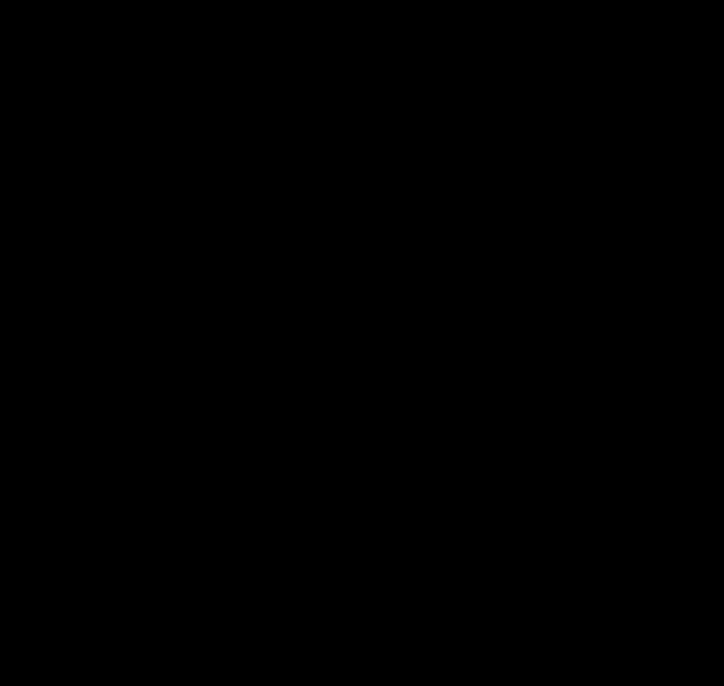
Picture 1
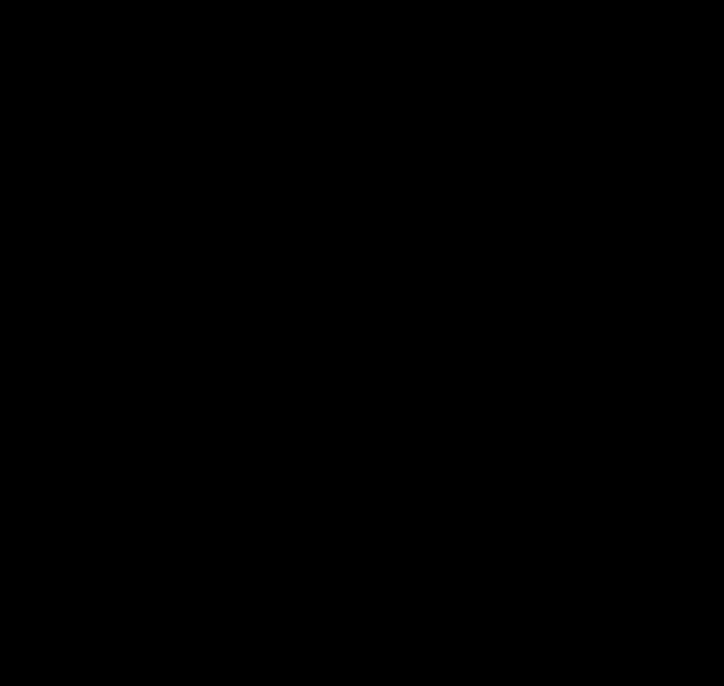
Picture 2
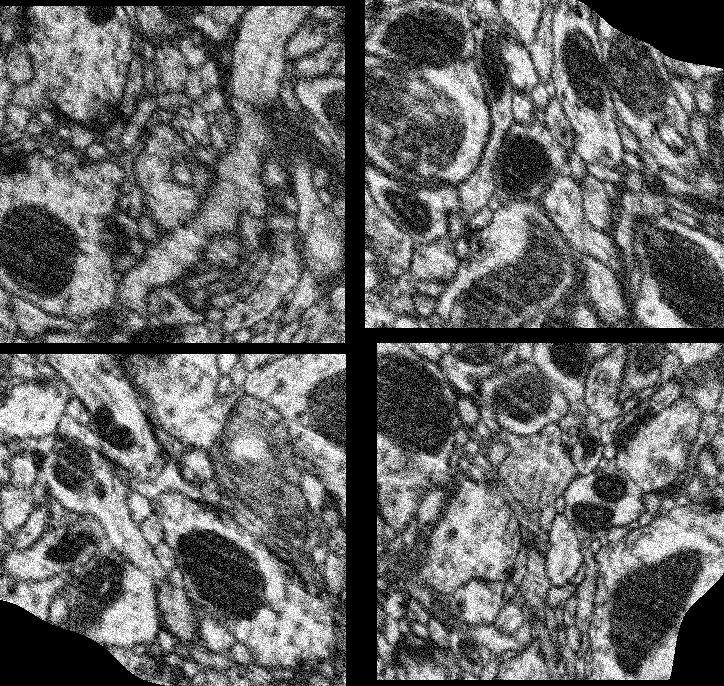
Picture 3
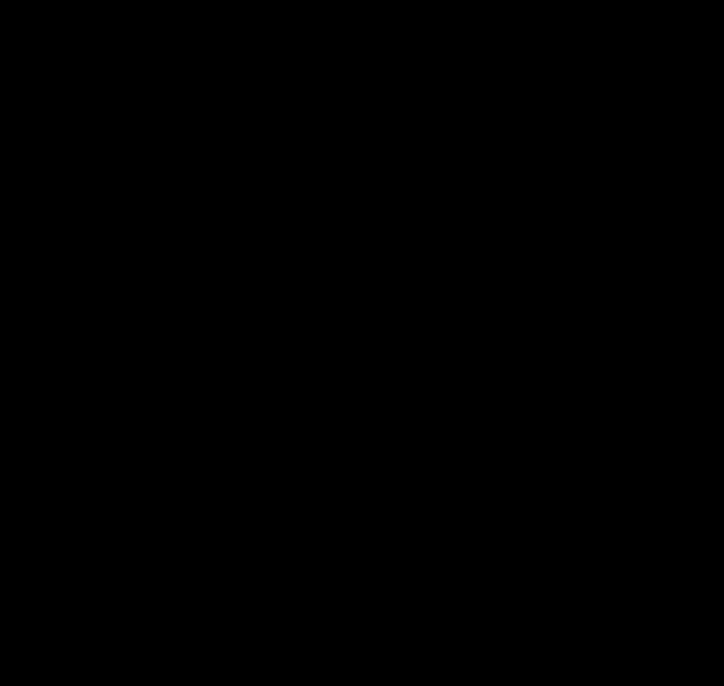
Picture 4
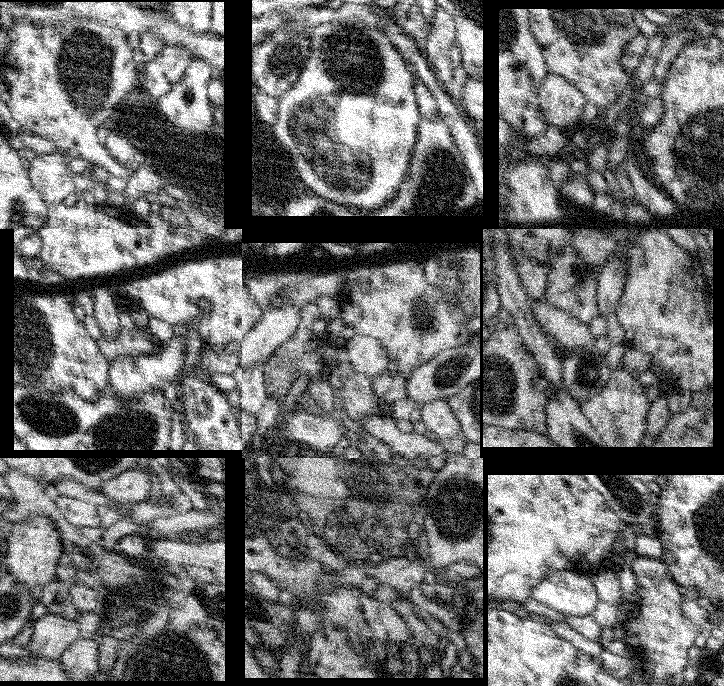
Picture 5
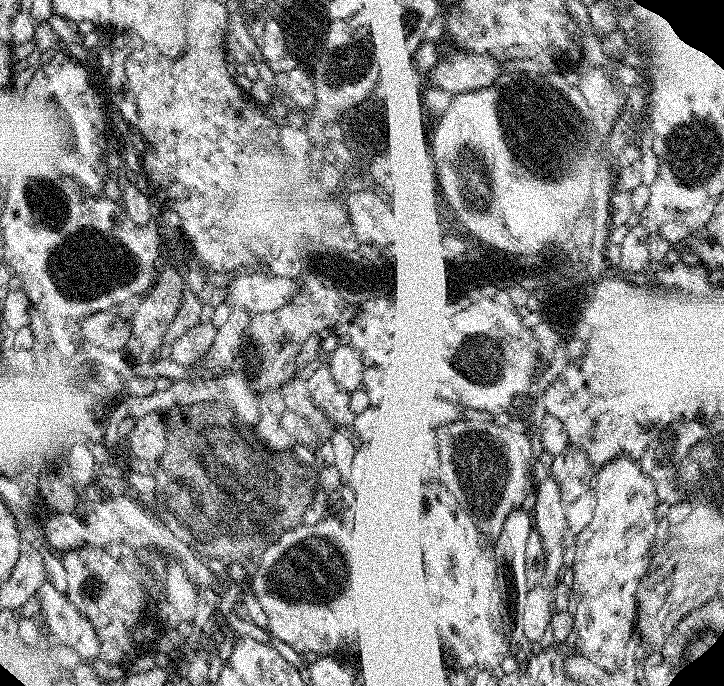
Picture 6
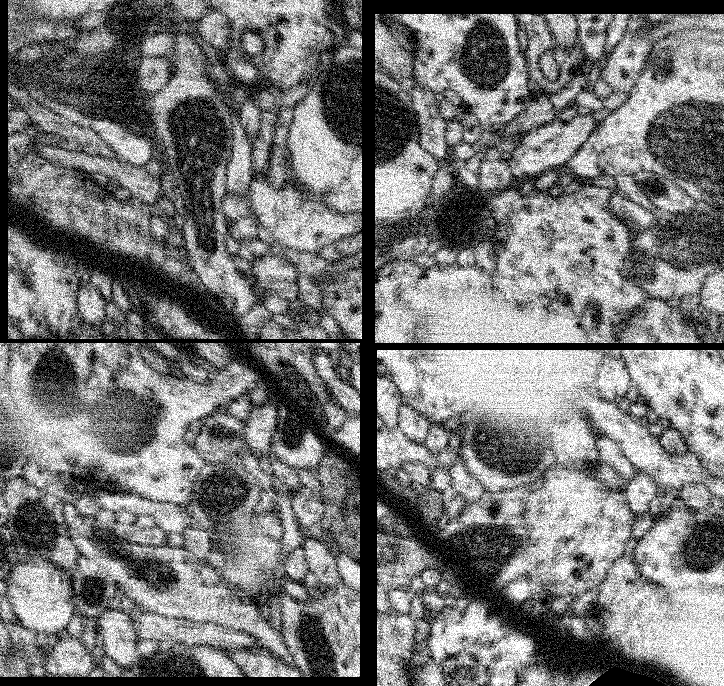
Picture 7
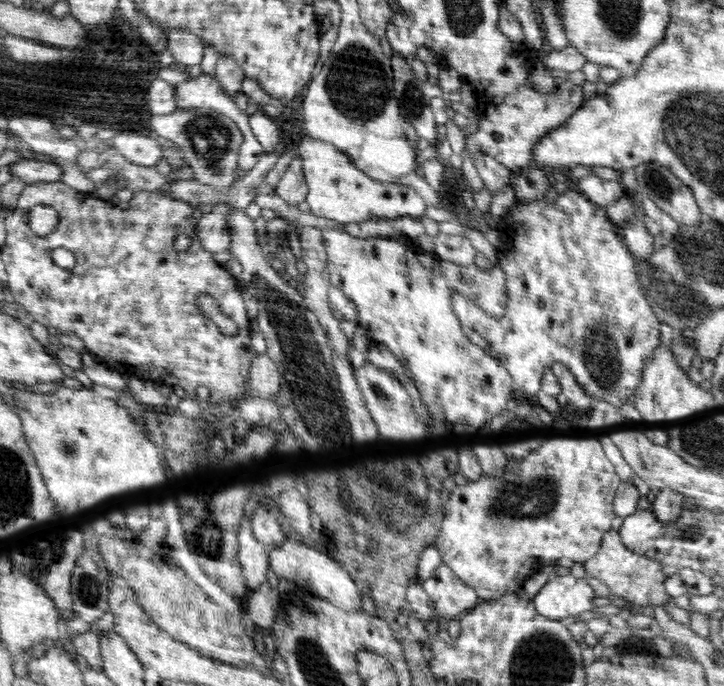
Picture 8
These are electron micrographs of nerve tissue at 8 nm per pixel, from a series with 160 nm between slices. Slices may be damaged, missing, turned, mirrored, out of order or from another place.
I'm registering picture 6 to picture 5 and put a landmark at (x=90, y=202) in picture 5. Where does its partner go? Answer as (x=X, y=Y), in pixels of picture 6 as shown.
(x=229, y=72)

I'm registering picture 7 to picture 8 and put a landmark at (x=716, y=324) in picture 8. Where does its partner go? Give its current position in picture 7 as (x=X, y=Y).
(x=716, y=302)

